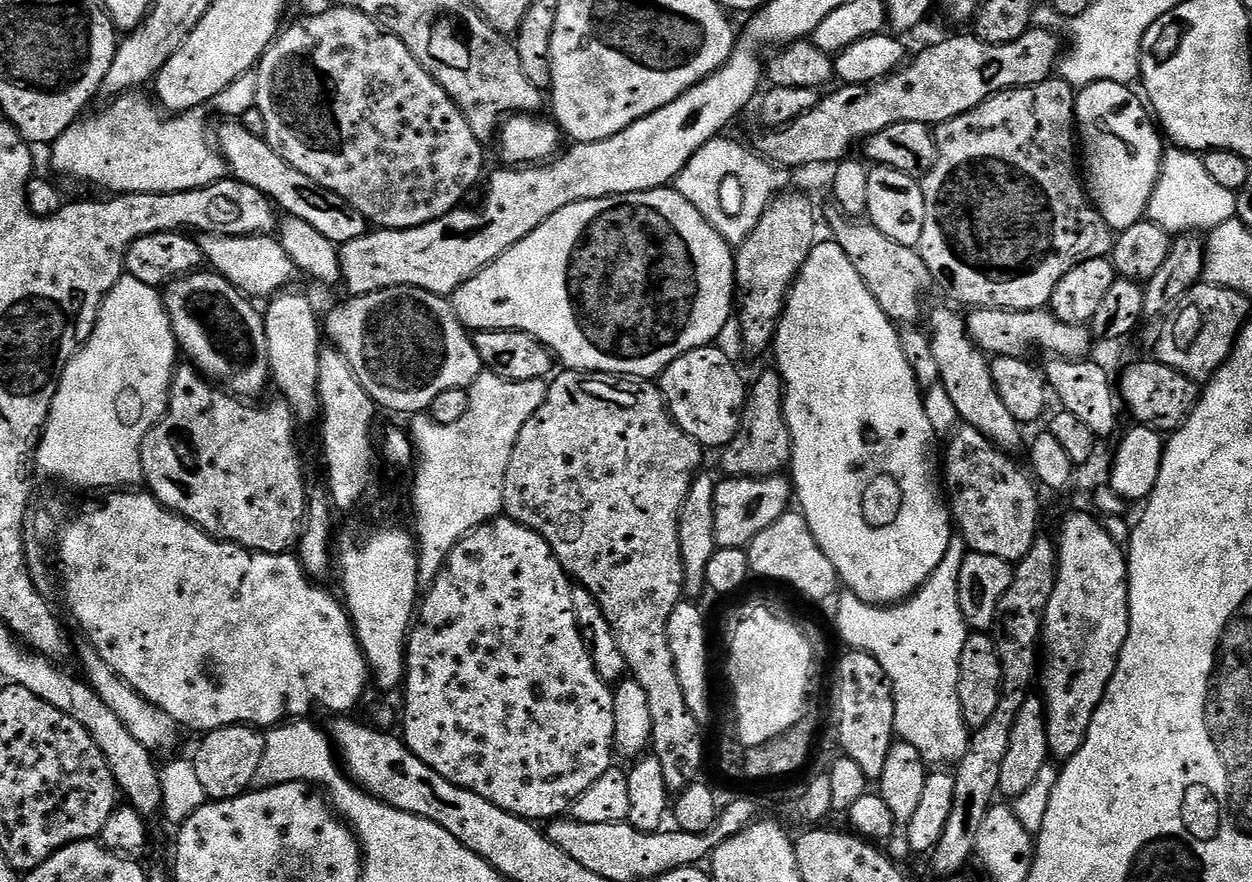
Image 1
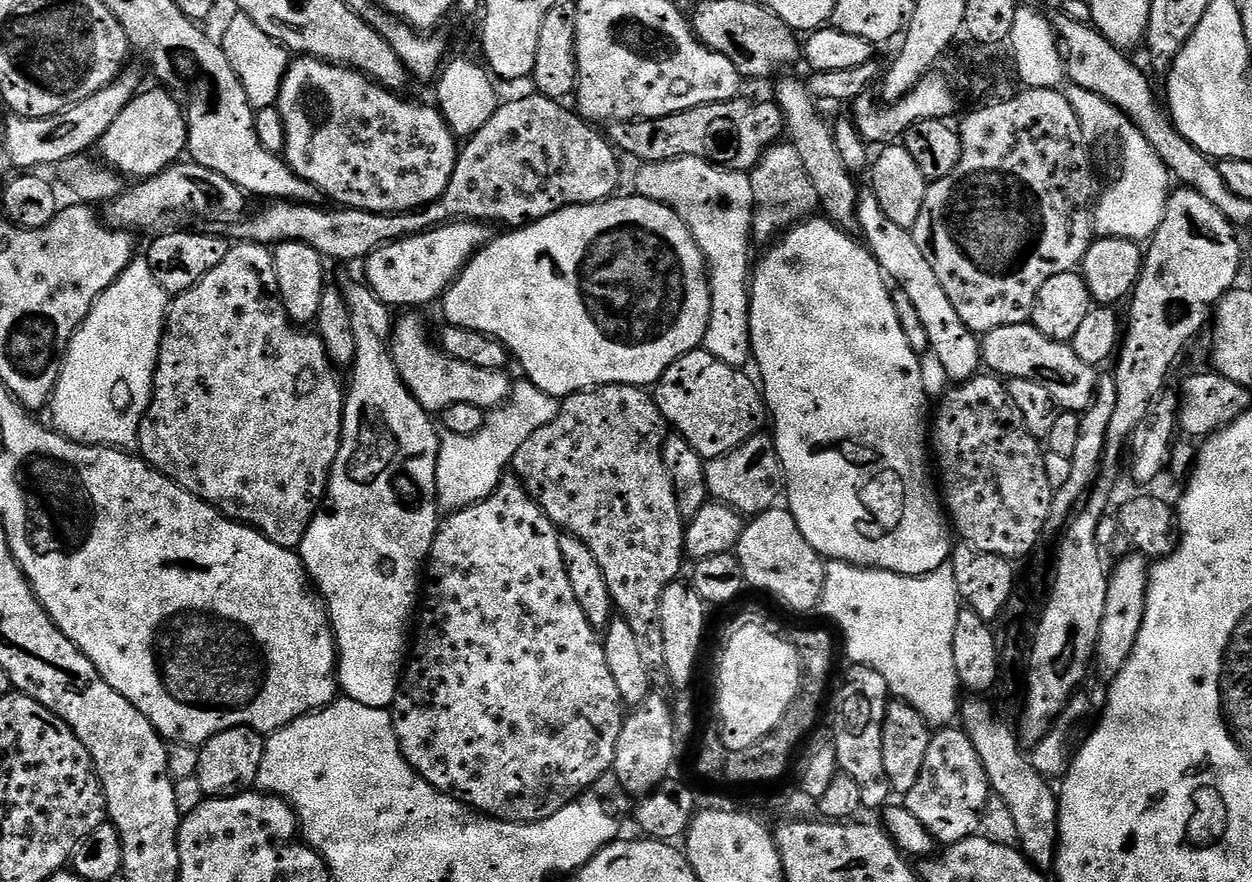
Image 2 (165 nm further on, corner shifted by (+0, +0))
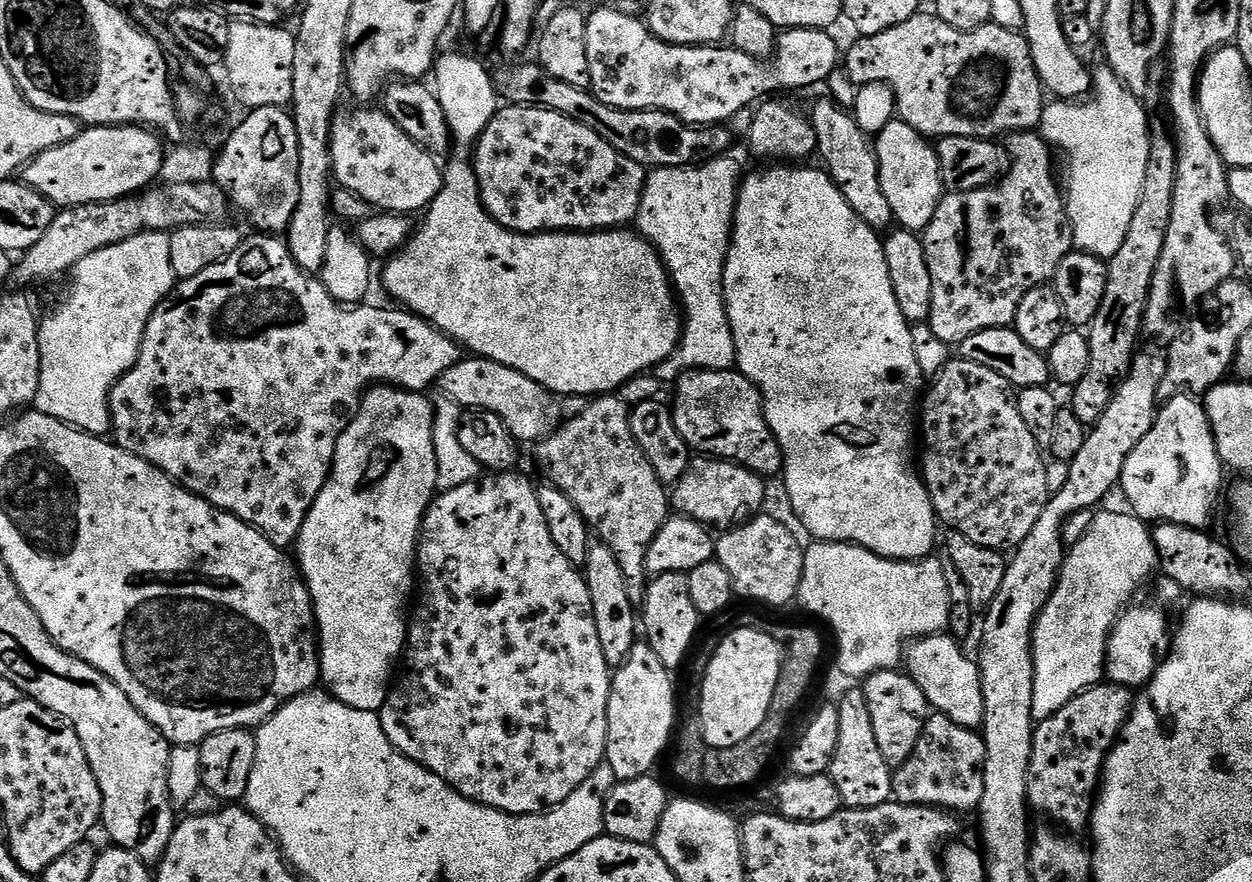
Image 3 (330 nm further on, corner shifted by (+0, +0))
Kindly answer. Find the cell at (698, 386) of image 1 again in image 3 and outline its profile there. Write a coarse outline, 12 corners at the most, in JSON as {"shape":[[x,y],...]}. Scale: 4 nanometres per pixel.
{"shape":[[739,370],[675,381],[693,453],[765,478],[784,455],[760,390]]}

